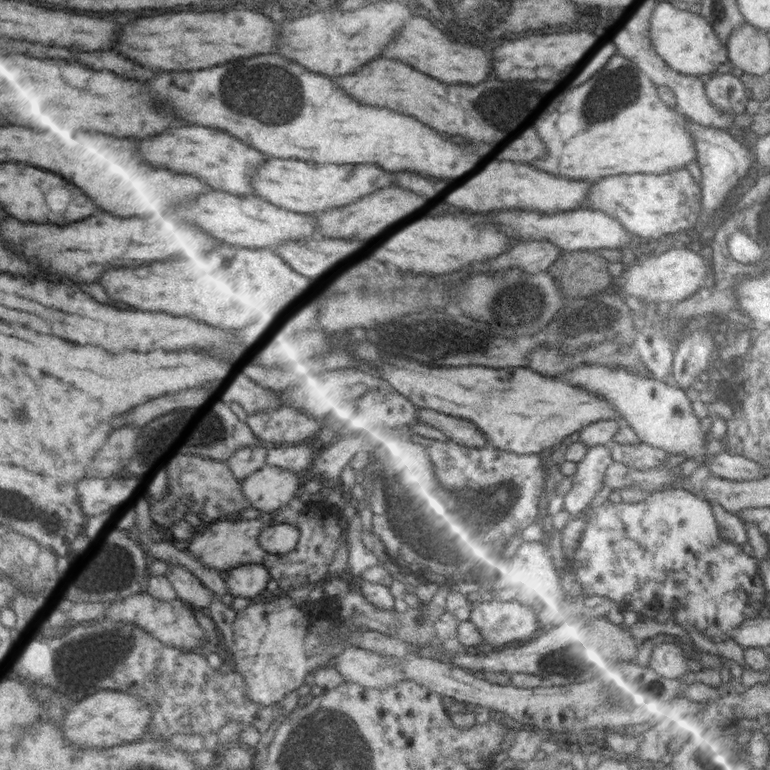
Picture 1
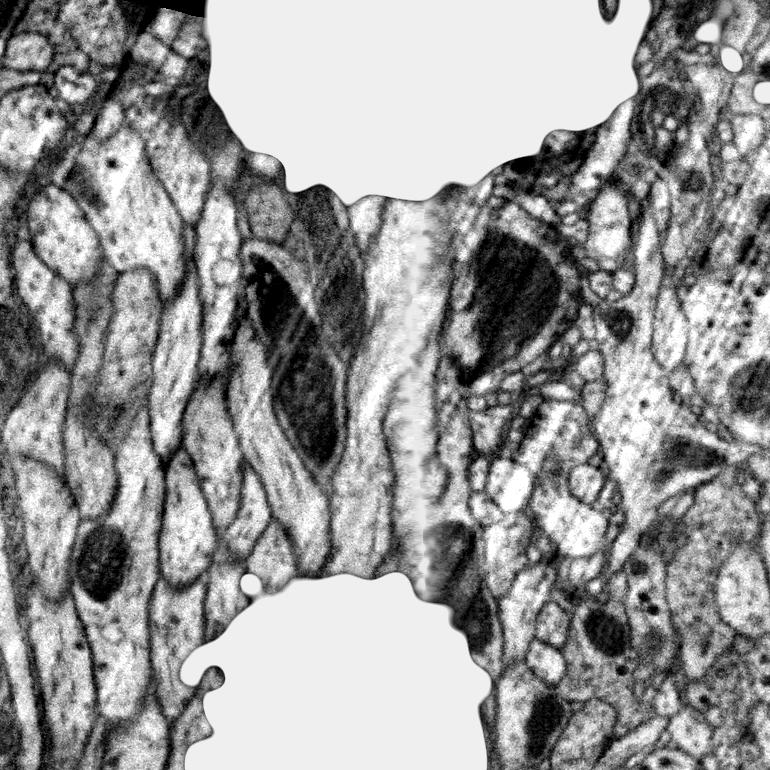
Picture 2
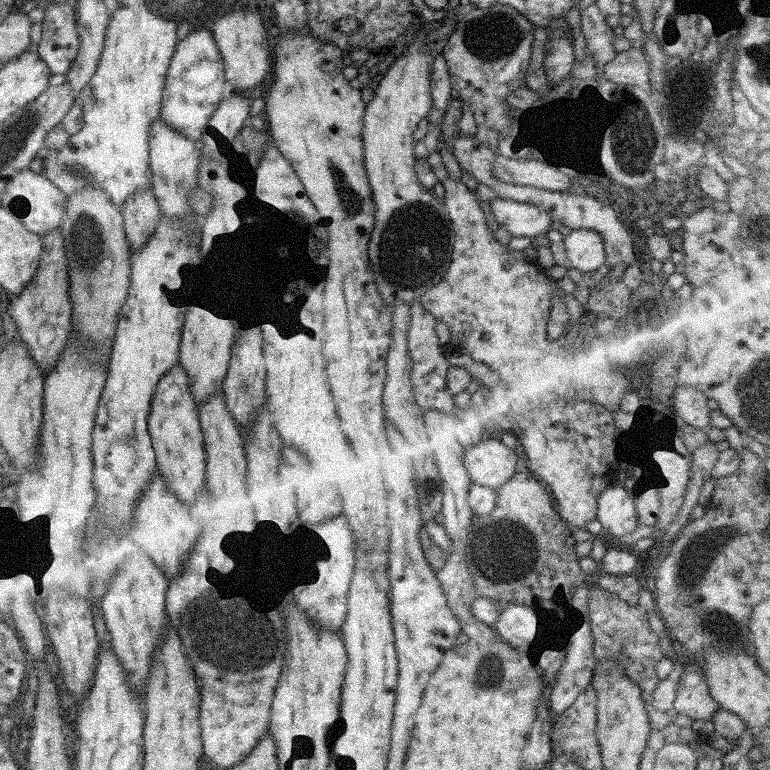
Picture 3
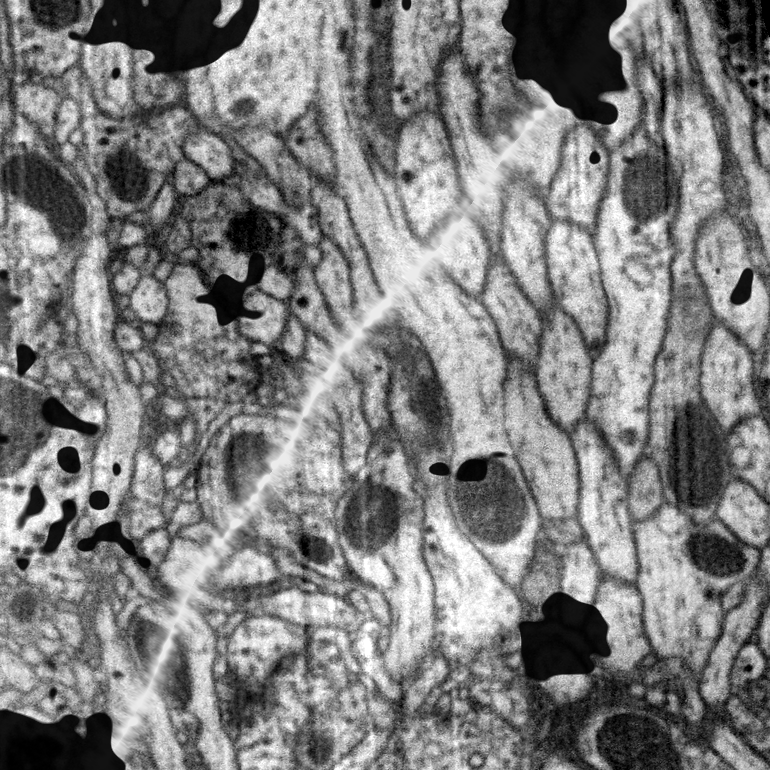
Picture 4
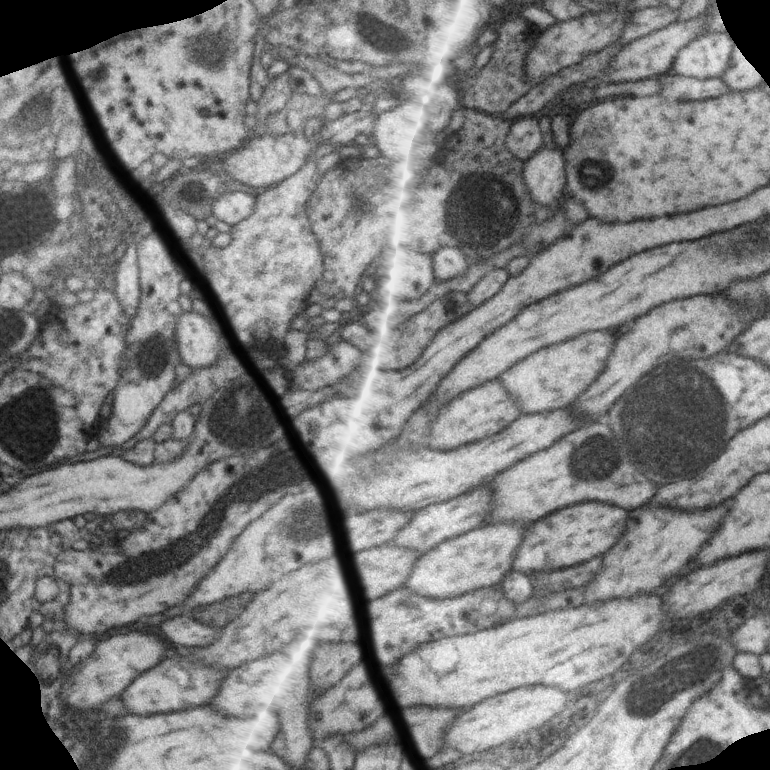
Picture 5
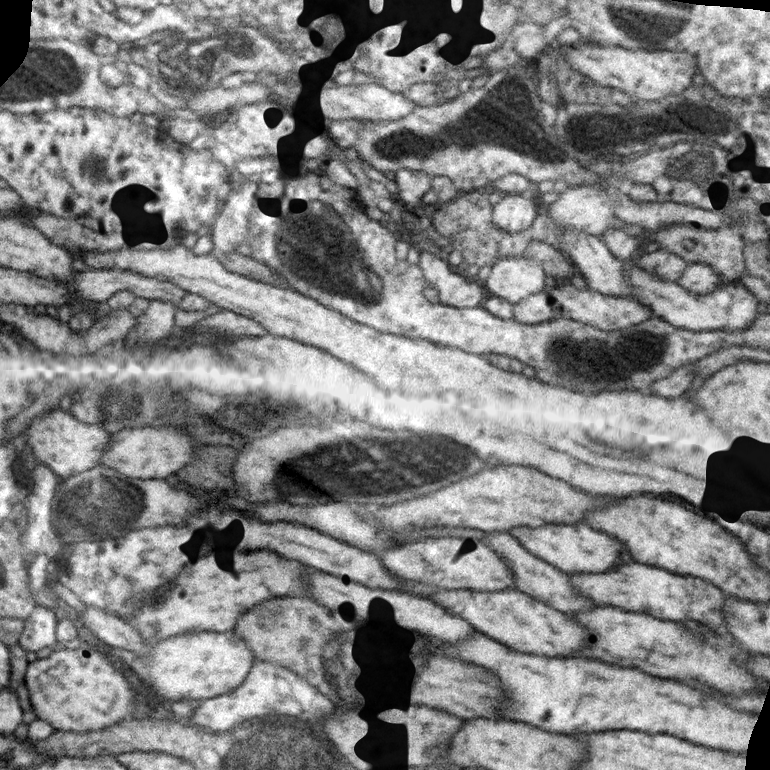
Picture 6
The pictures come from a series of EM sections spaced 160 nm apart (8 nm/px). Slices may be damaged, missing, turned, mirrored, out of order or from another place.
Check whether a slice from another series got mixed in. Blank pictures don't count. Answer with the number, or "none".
none

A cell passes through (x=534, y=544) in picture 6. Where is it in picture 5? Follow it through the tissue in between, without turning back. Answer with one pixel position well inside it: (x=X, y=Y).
(x=485, y=411)

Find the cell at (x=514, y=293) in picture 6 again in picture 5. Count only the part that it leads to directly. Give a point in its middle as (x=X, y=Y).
(x=406, y=273)

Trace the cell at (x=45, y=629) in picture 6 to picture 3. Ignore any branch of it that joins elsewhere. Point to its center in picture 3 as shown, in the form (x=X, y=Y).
(x=59, y=41)

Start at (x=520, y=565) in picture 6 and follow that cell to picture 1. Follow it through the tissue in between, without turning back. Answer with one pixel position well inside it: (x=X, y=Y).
(x=312, y=257)

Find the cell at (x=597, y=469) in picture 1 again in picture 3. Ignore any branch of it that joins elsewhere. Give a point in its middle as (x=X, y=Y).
(x=538, y=175)

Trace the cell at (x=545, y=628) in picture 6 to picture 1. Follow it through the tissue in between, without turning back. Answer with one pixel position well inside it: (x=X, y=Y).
(x=306, y=187)

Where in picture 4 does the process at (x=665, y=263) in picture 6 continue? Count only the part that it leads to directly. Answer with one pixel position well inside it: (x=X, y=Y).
(x=188, y=177)

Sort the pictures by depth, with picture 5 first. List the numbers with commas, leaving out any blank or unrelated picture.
5, 3, 4, 1, 2, 6

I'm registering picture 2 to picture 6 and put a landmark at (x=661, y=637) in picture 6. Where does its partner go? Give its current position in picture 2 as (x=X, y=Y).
(x=189, y=705)

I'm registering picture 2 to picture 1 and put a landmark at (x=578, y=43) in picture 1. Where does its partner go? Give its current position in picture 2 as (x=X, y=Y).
(x=18, y=247)

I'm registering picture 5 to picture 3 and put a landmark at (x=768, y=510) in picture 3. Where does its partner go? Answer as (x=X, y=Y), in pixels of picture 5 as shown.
(x=330, y=7)

